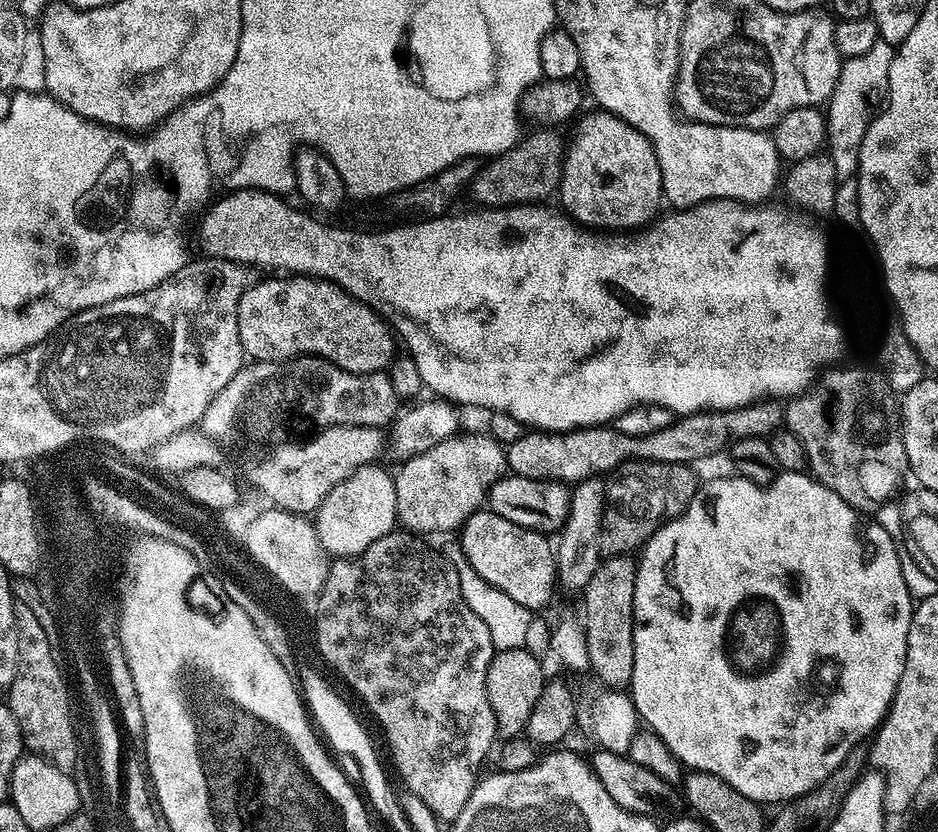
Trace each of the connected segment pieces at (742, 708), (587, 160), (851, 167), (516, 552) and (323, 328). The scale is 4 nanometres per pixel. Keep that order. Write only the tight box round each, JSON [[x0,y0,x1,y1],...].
[[630,471,914,806],[558,110,664,234],[826,40,896,181],[458,510,558,610],[238,274,398,374]]

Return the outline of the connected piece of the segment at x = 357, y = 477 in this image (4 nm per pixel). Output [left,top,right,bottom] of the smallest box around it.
[315,464,397,551]

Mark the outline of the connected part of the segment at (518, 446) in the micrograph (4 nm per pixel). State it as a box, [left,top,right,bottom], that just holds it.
[507,398,785,486]

